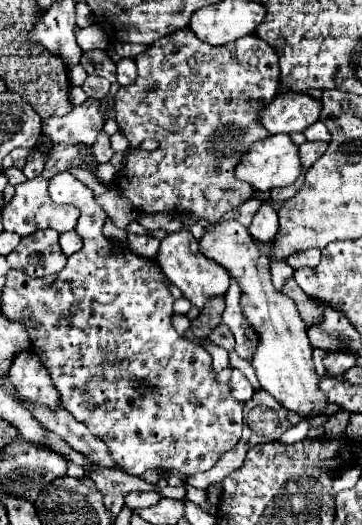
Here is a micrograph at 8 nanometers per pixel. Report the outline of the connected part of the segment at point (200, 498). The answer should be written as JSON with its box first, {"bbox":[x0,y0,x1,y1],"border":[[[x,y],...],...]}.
{"bbox":[186,485,208,509],"border":[[[186,485],[186,499],[192,501],[192,503],[196,503],[198,507],[204,507],[204,509],[208,507],[208,503],[206,503],[206,493],[200,491],[200,489],[196,489],[196,487]]]}

